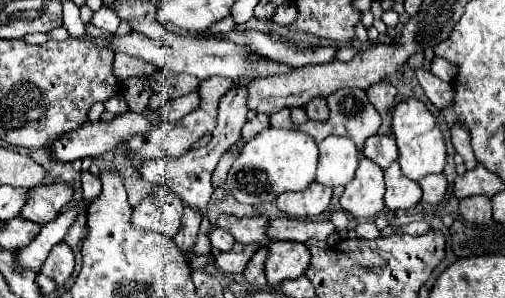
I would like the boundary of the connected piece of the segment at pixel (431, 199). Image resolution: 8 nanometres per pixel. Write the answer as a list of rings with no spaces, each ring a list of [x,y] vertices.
[[[427,174],[419,180],[419,184],[423,188],[423,202],[427,204],[437,204],[447,194],[447,180],[443,174]]]

